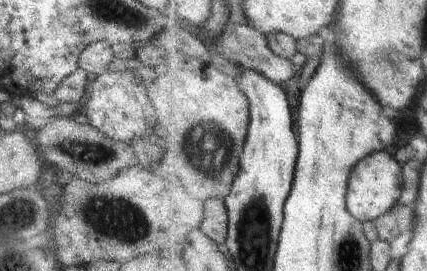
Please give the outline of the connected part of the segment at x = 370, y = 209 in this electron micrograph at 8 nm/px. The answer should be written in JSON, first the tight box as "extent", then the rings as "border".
{"extent":[349,150,405,222],"border":[[[386,150],[374,152],[361,160],[352,174],[350,181],[351,192],[349,192],[349,210],[355,212],[355,216],[361,222],[371,222],[380,219],[381,216],[391,212],[400,204],[405,188],[405,170],[397,162],[395,155],[389,154]]]}

